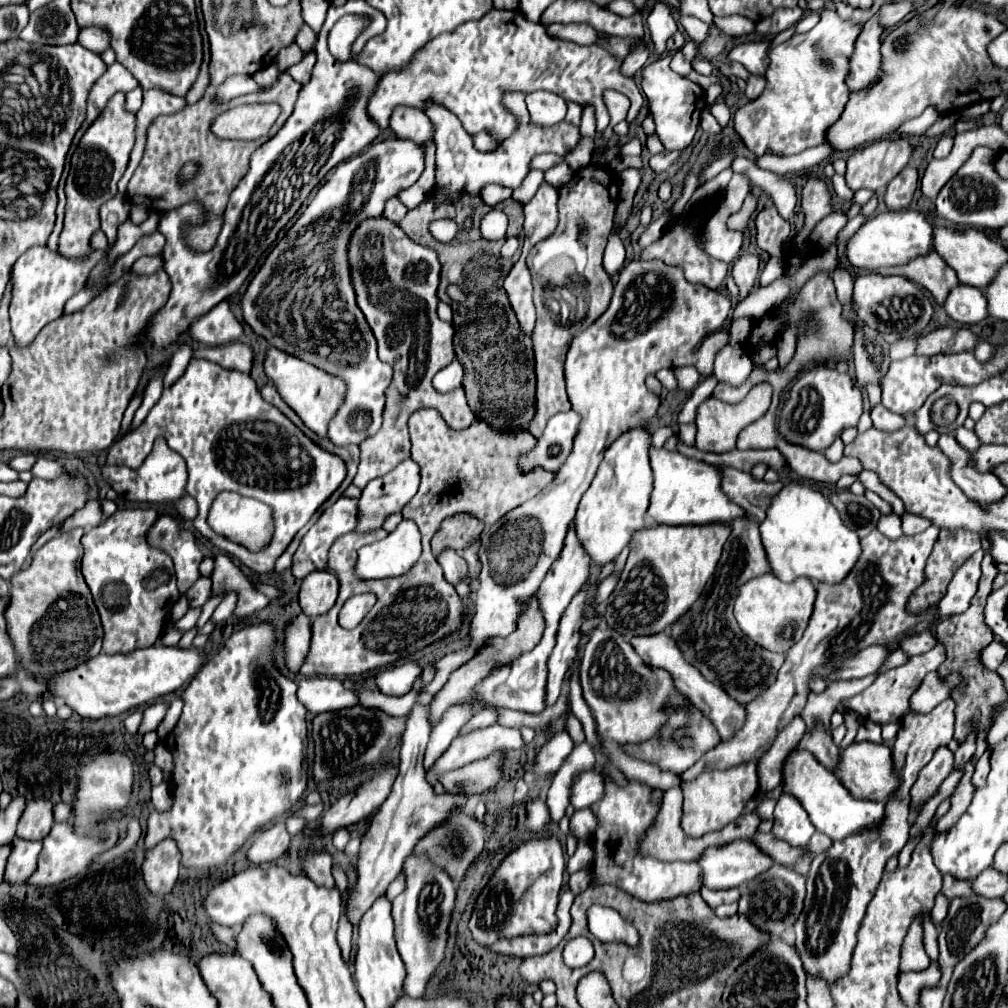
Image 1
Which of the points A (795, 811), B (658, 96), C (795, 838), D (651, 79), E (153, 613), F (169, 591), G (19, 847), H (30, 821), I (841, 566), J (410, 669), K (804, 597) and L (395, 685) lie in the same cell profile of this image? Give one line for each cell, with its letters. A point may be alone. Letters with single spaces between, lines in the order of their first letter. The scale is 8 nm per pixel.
A C
B D
E F
G
H
I
J L
K

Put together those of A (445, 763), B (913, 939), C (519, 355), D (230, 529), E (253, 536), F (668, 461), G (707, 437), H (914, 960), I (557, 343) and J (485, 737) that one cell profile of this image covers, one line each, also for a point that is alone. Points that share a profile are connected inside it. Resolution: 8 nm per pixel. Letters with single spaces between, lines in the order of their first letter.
A J
B H
C
D E
F
G
I

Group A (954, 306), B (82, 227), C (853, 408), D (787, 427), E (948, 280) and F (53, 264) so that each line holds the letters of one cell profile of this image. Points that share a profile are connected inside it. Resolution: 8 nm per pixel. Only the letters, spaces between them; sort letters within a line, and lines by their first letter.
A
B
C D
E
F

